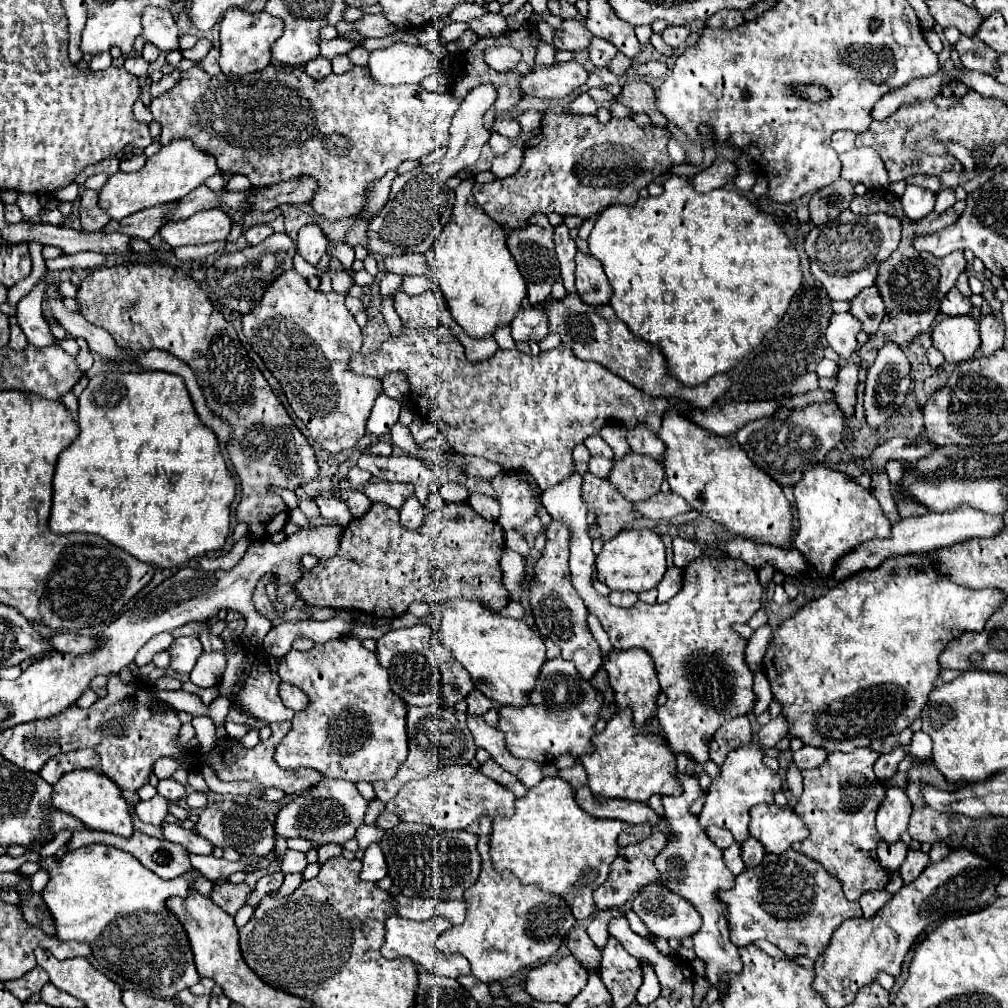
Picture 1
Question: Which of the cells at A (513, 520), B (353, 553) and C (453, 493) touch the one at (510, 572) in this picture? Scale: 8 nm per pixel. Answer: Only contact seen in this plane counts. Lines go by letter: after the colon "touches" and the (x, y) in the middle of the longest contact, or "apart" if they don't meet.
A: apart
B: touches (501, 575)
C: apart

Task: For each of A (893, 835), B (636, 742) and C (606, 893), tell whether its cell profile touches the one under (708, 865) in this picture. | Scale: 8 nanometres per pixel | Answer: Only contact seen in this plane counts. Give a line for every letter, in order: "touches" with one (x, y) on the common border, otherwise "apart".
A: apart
B: touches (679, 786)
C: touches (656, 856)

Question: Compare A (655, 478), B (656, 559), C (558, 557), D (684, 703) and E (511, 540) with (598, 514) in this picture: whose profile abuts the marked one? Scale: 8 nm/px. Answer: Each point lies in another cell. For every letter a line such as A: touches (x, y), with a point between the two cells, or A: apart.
A: touches (620, 490)
B: touches (614, 536)
C: apart
D: touches (586, 509)
E: apart

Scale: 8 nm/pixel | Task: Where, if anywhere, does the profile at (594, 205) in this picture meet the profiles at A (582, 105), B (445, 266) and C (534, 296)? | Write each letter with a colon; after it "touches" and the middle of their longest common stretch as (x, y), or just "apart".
A: touches (579, 113)
B: touches (485, 211)
C: touches (529, 222)

